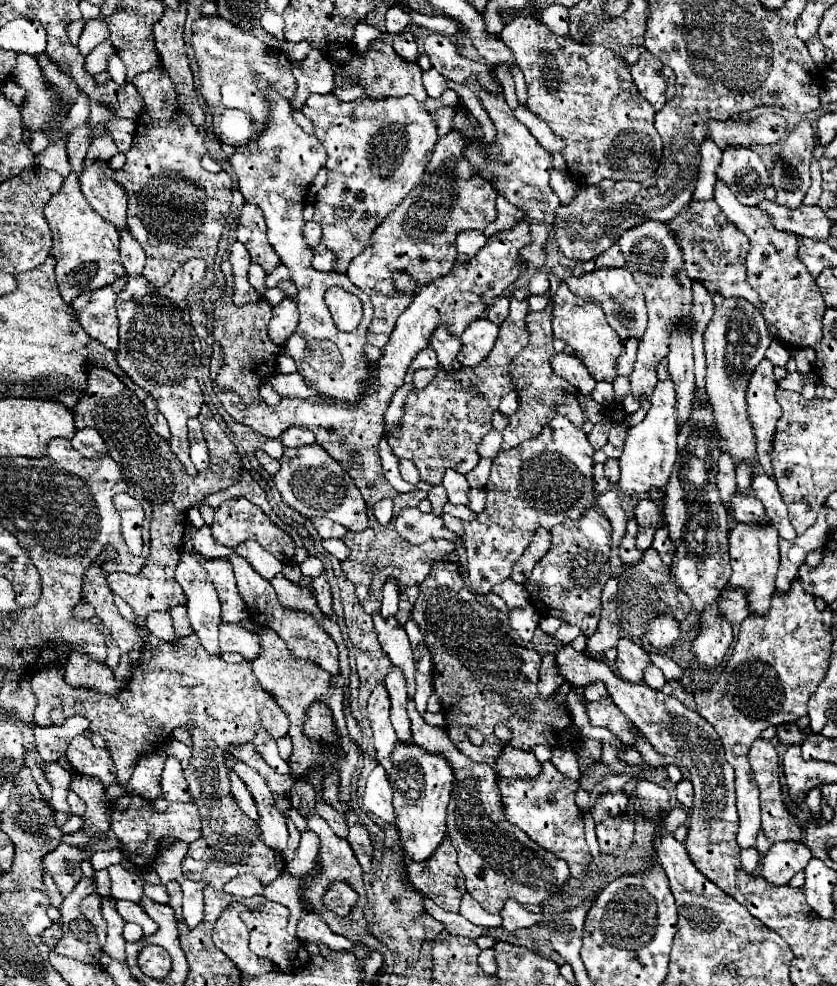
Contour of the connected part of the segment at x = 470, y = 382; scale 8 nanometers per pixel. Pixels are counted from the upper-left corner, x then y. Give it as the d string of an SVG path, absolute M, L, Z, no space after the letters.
M510 300L510 314L500 326L500 336L484 362L478 366L462 366L460 370L438 370L434 380L424 390L410 390L406 398L406 412L398 426L386 436L392 452L398 458L412 460L424 482L440 484L444 470L454 468L460 474L470 472L478 466L480 454L478 446L482 438L492 430L492 414L500 406L500 398L514 390L514 380L510 376L512 360L528 346L528 302Z

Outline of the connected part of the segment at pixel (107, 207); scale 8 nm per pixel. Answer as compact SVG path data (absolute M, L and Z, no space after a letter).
M96 160L90 168L84 168L80 174L80 184L90 206L118 230L124 230L128 198L124 188L112 178L112 172L114 170L108 166L108 162Z

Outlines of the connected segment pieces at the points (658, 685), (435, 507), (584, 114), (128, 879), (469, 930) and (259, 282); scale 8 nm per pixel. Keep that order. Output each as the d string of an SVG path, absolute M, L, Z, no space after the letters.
M648 666L646 672L644 672L644 682L646 682L650 688L662 690L664 684L666 684L666 678L664 678L664 674L662 674L660 668L656 668L656 666Z
M440 484L440 486L434 486L434 490L428 492L428 500L432 502L432 514L440 516L444 504L448 502L448 494L444 492L444 486L442 486L442 484Z
M530 14L508 22L502 30L502 40L512 50L516 64L526 78L526 106L536 112L557 136L564 138L567 145L564 158L568 162L570 176L578 184L600 184L604 178L640 182L654 174L662 158L662 138L654 128L654 110L636 90L630 66L622 58L616 58L614 50L594 44L578 44L566 36L558 36L544 24L538 24Z
M116 864L108 868L111 879L112 896L117 900L129 900L138 902L139 892L142 892L142 880L138 880L136 874L126 872L121 864Z
M424 896L424 908L432 914L432 918L436 918L438 922L444 924L444 928L448 928L448 932L456 934L456 936L468 936L468 938L476 938L476 936L482 936L484 930L474 926L472 922L468 922L464 916L460 914L452 914L452 912L446 912L442 908L438 908L430 898Z
M250 264L250 270L248 270L248 280L254 288L264 288L266 292L266 286L264 286L264 278L266 278L266 272L260 264Z

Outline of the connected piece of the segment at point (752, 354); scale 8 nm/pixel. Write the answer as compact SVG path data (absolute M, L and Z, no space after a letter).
M720 294L712 296L714 302L714 316L704 332L704 350L708 362L706 374L706 390L714 408L714 420L720 430L720 448L734 458L734 464L748 460L756 466L756 446L754 446L754 432L746 412L746 386L750 380L752 370L764 358L766 348L770 346L772 338L766 330L766 322L762 314L742 298L724 298Z

